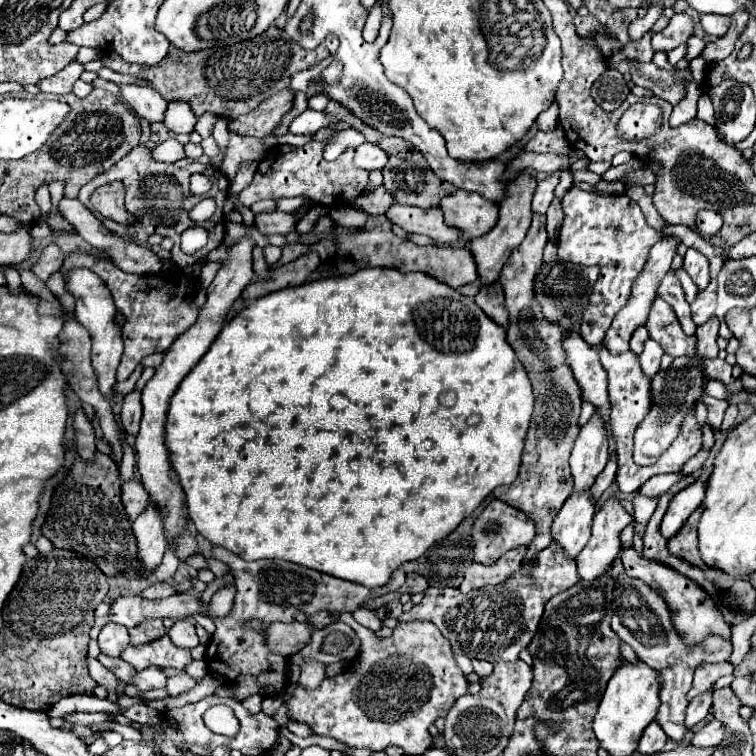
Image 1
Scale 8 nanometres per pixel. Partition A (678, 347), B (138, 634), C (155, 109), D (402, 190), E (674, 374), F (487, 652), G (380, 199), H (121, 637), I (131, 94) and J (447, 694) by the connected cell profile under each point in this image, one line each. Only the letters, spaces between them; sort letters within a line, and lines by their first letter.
A
B
C I
D
E
F
G
H
J

